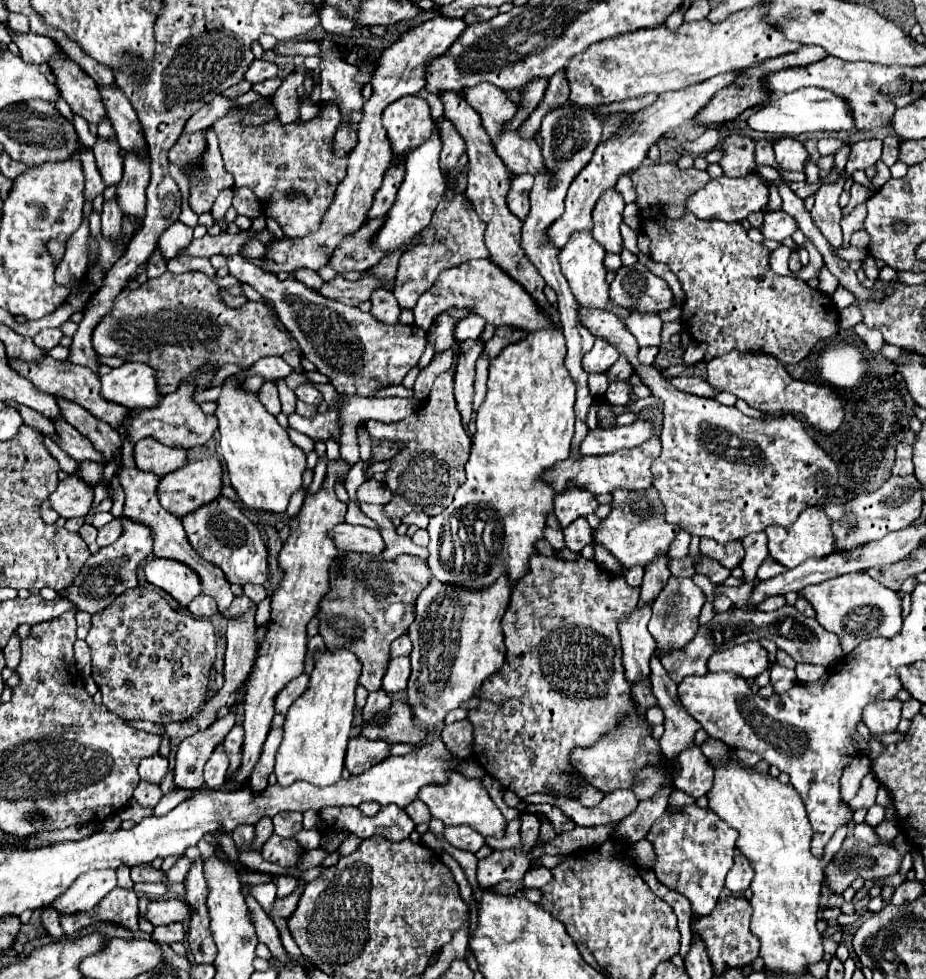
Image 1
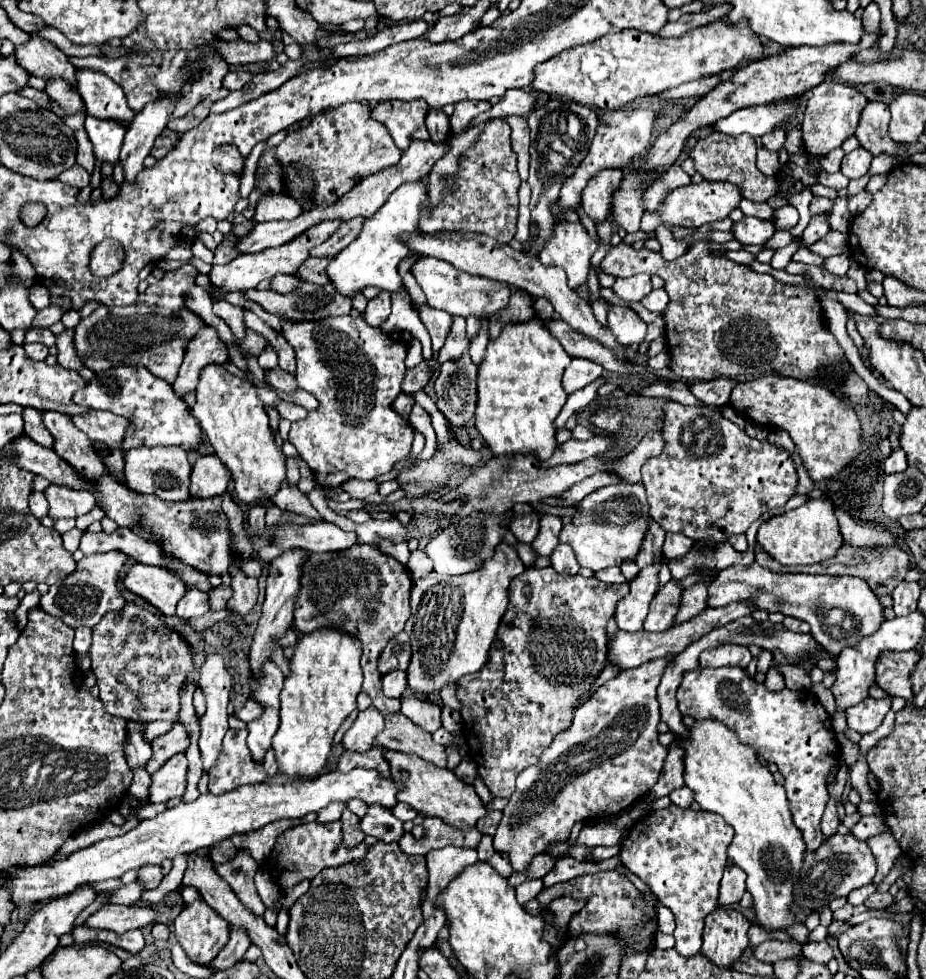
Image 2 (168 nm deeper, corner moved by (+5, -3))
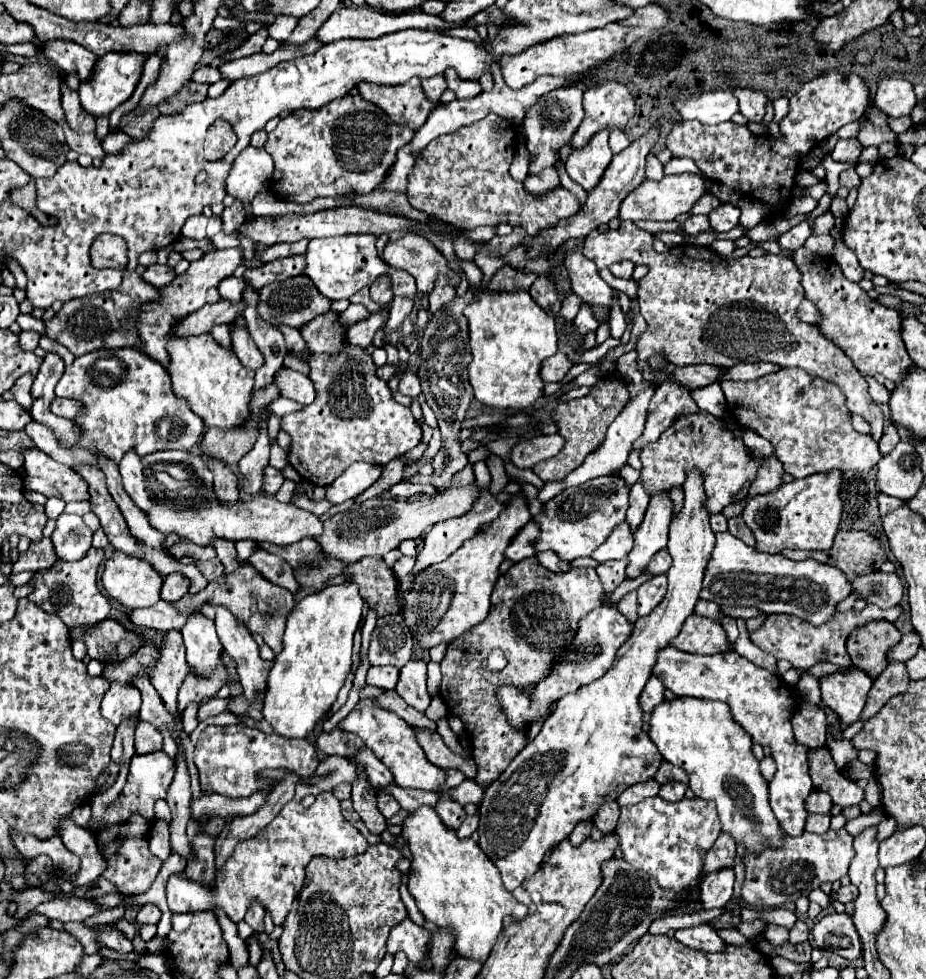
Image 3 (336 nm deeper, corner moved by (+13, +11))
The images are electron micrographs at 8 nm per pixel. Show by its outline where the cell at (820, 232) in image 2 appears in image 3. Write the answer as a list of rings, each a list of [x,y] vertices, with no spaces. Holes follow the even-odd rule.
[[[803,221],[803,223],[791,227],[787,233],[783,233],[783,235],[777,239],[777,243],[779,243],[781,251],[797,251],[797,249],[805,243],[805,239],[807,239],[809,235],[811,235],[811,227],[809,227],[807,221]]]

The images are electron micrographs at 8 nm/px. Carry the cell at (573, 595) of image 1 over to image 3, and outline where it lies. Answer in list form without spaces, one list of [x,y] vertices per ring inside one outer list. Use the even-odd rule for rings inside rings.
[[[527,557],[515,563],[503,577],[497,579],[491,593],[491,613],[485,621],[471,627],[463,637],[451,641],[441,661],[441,697],[449,713],[459,717],[465,731],[471,733],[475,745],[475,761],[479,765],[475,783],[489,783],[513,761],[525,747],[527,733],[511,729],[495,691],[501,685],[511,685],[521,691],[531,691],[549,671],[553,659],[563,655],[563,645],[571,645],[581,617],[601,605],[603,585],[595,569],[573,567],[569,573],[547,573],[537,557]],[[491,649],[503,649],[507,667],[501,671],[487,669]]]

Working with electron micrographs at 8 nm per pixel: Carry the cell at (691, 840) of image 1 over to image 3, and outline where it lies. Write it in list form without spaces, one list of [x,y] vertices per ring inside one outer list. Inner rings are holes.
[[[651,797],[637,805],[621,807],[615,831],[627,863],[655,877],[663,889],[673,889],[683,895],[697,887],[703,859],[721,833],[721,823],[713,801],[685,797],[679,803],[669,803],[661,797]]]

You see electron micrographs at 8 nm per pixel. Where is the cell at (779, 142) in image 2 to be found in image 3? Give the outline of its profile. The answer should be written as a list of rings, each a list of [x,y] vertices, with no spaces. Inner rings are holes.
[[[735,89],[733,91],[739,101],[739,113],[745,115],[749,121],[761,121],[765,115],[767,97],[761,91],[753,89]]]

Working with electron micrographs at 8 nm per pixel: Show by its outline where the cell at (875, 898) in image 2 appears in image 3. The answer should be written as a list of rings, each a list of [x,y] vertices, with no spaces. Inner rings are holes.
[[[847,885],[847,887],[839,887],[837,891],[833,891],[833,893],[829,895],[829,901],[831,901],[831,903],[833,903],[833,901],[841,901],[841,903],[845,905],[845,903],[853,901],[855,897],[857,897],[855,885]]]

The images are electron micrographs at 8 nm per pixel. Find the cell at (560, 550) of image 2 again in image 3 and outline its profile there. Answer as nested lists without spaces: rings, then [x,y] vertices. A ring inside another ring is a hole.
[[[551,551],[539,553],[537,559],[539,559],[539,563],[541,563],[545,569],[549,569],[549,571],[553,571],[553,573],[565,573],[565,571],[571,569],[571,563],[561,561],[561,559],[559,559],[555,553],[551,553]]]

